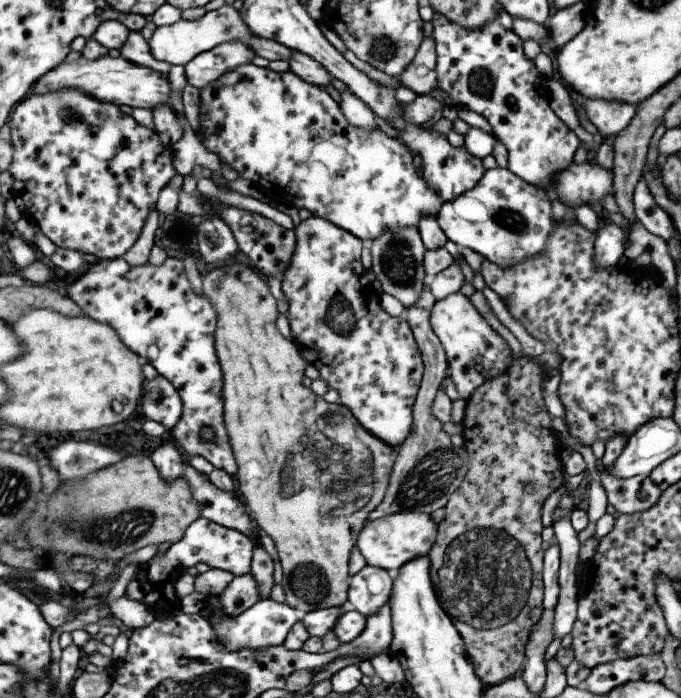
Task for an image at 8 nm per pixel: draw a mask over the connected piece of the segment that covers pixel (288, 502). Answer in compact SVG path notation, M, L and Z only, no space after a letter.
M228 262L227 265L220 266L220 268L214 268L213 270L207 268L207 271L203 273L200 279L200 284L203 287L202 294L213 304L217 314L217 325L214 333L215 353L223 374L223 421L237 462L236 488L238 495L244 496L244 500L246 500L246 504L250 508L250 514L254 516L255 525L258 526L260 532L264 532L272 538L278 549L280 566L282 566L283 570L281 585L285 592L285 602L304 614L318 609L347 606L347 590L350 578L348 570L349 556L367 522L368 515L385 497L396 449L370 434L345 406L340 403L328 403L324 400L324 397L314 394L310 387L301 384L307 362L302 358L296 344L278 331L276 327L276 318L279 314L277 300L272 296L270 287L266 281L262 280L260 273L256 269L250 268L250 266L242 262L234 262L234 264Z

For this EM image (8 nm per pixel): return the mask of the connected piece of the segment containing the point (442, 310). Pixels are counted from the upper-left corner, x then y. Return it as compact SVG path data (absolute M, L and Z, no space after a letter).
M460 291L437 300L432 305L429 321L444 347L448 375L463 399L469 399L481 384L504 373L516 358L508 343L488 325L470 298Z

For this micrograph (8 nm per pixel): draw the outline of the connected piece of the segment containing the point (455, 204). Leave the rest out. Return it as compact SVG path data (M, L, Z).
M496 167L488 169L472 190L450 202L443 202L435 217L442 232L452 242L466 246L476 254L482 254L485 260L490 260L498 266L511 267L540 253L544 248L556 224L551 214L551 201L552 197L546 194L546 190L523 181L522 178L512 174L507 167Z

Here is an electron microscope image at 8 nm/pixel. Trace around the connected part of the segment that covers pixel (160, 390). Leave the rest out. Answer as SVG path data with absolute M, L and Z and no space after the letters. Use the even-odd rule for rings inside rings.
M163 376L143 382L140 400L143 414L148 419L162 423L169 432L182 416L183 404L175 386Z

